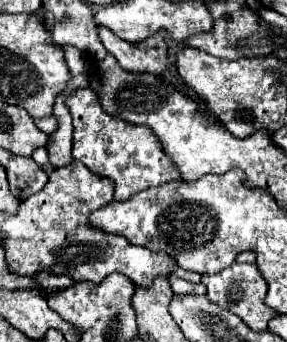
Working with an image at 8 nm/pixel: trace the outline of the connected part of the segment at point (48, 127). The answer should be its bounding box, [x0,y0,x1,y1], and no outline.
[34,115,58,133]

